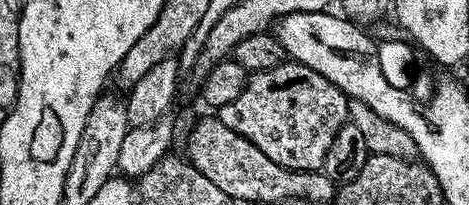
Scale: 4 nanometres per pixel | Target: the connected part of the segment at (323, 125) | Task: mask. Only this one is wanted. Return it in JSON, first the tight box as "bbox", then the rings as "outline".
{"bbox":[218,60,349,170],"outline":[[[285,60],[273,70],[255,71],[238,100],[230,100],[230,104],[219,107],[218,117],[222,124],[226,124],[226,128],[234,128],[238,136],[246,136],[250,144],[262,148],[262,152],[266,152],[274,164],[282,164],[282,168],[287,170],[320,170],[339,130],[349,121],[349,101],[348,95],[330,84],[326,76],[314,72],[314,68],[306,68],[301,62]]]}

